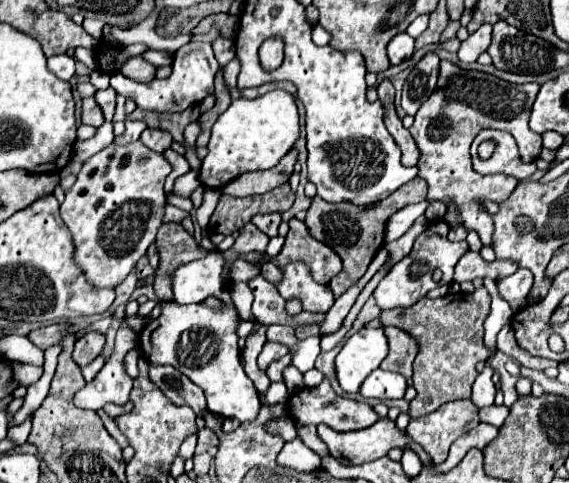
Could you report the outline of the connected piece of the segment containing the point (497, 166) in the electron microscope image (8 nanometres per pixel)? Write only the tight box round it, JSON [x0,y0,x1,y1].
[471,129,537,181]

